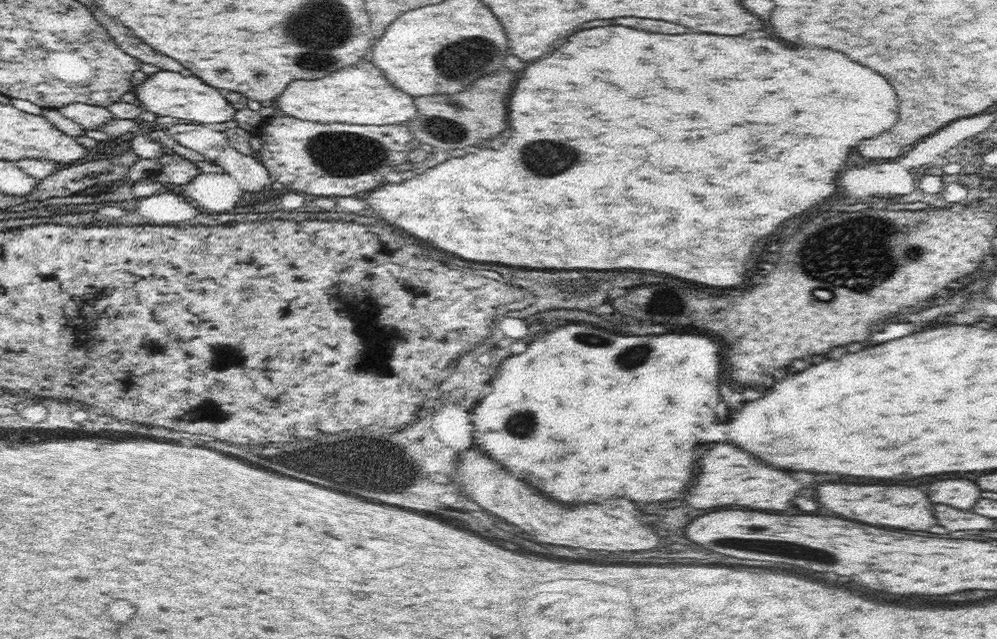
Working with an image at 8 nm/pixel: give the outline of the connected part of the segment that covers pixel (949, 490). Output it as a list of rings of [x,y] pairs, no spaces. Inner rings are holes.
[[[938,480],[928,486],[928,498],[934,504],[948,504],[960,510],[970,510],[980,498],[980,490],[970,480]]]

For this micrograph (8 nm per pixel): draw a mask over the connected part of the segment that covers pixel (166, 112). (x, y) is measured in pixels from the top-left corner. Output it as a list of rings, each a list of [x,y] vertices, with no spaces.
[[[160,69],[151,74],[133,89],[133,93],[143,106],[144,111],[153,112],[156,116],[172,116],[172,118],[182,118],[182,120],[193,120],[202,125],[225,123],[227,120],[233,120],[237,111],[216,88],[206,86],[200,78],[180,76],[178,72],[169,70]]]

